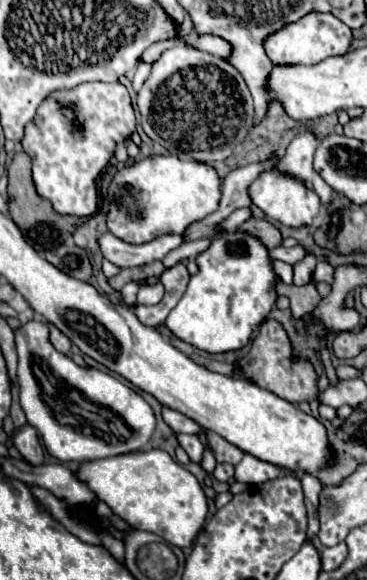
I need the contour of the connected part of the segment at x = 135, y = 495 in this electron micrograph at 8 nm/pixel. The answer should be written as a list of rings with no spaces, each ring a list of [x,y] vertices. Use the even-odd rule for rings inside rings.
[[[164,449],[86,461],[80,465],[76,475],[84,475],[84,479],[88,479],[88,487],[96,491],[98,499],[108,503],[116,515],[128,519],[132,527],[156,533],[166,543],[180,549],[192,545],[208,515],[208,501],[198,479],[176,463]]]

